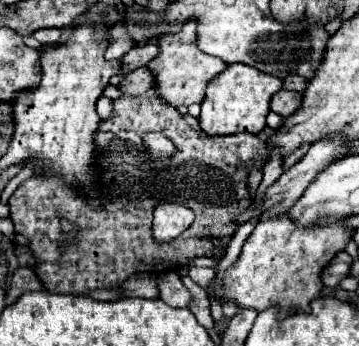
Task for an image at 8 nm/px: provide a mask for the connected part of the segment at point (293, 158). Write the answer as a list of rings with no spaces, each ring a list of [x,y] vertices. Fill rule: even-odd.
[[[304,143],[304,145],[302,145],[302,147],[299,147],[299,149],[294,151],[294,153],[292,153],[292,155],[286,157],[286,159],[283,159],[282,160],[282,169],[284,169],[284,171],[285,171],[286,169],[289,169],[290,167],[292,167],[292,165],[294,165],[294,163],[298,162],[307,153],[310,146],[311,146],[311,144]]]

